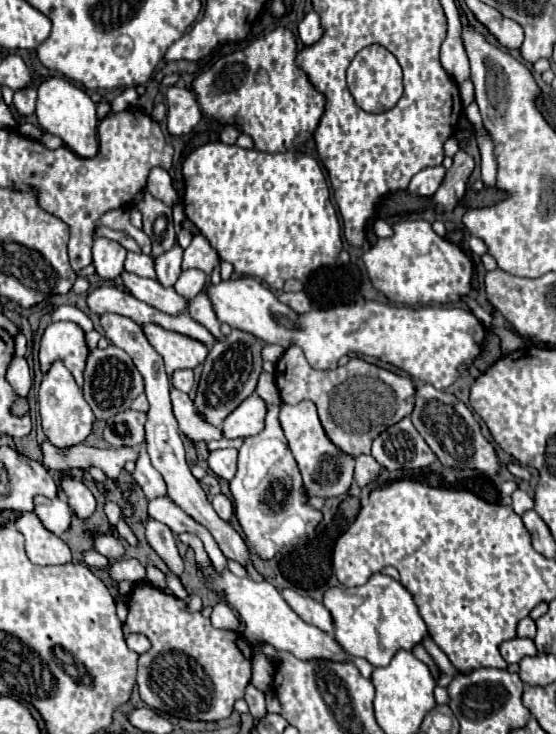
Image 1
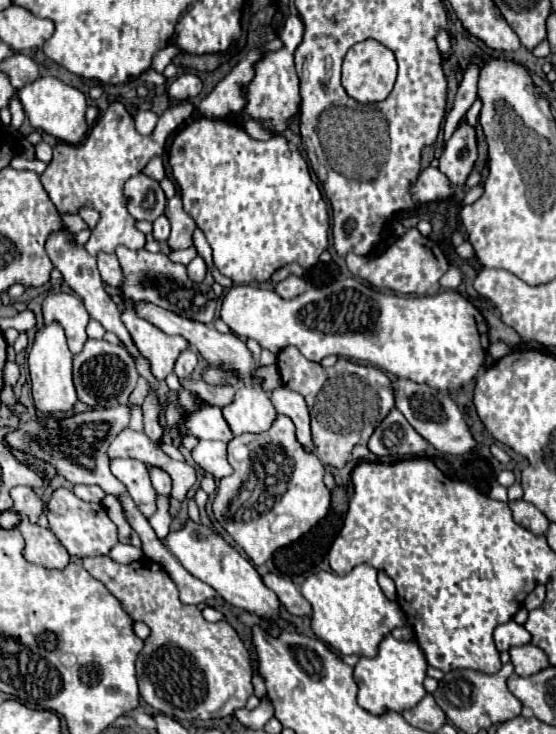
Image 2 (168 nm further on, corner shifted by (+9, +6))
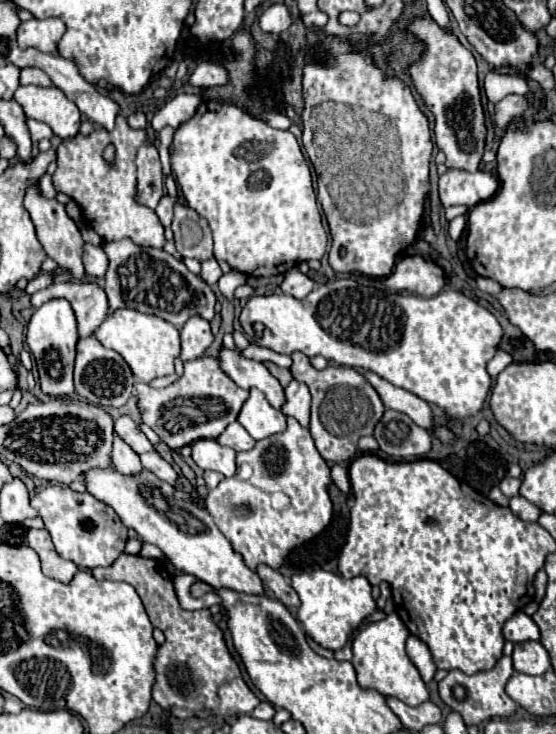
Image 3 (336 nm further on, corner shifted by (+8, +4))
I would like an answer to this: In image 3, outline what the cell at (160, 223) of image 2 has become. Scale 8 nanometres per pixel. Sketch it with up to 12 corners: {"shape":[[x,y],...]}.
{"shape":[[168,193],[160,199],[156,215],[162,225],[172,223],[176,199]]}

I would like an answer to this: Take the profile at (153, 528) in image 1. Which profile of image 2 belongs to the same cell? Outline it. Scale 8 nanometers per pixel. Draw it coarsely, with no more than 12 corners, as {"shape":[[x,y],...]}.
{"shape":[[113,459],[113,475],[149,519],[157,493],[141,461]]}

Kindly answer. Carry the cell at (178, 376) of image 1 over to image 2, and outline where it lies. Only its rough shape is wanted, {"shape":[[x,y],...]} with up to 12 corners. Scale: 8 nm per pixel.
{"shape":[[187,349],[175,361],[175,375],[185,379],[197,365],[197,353]]}

